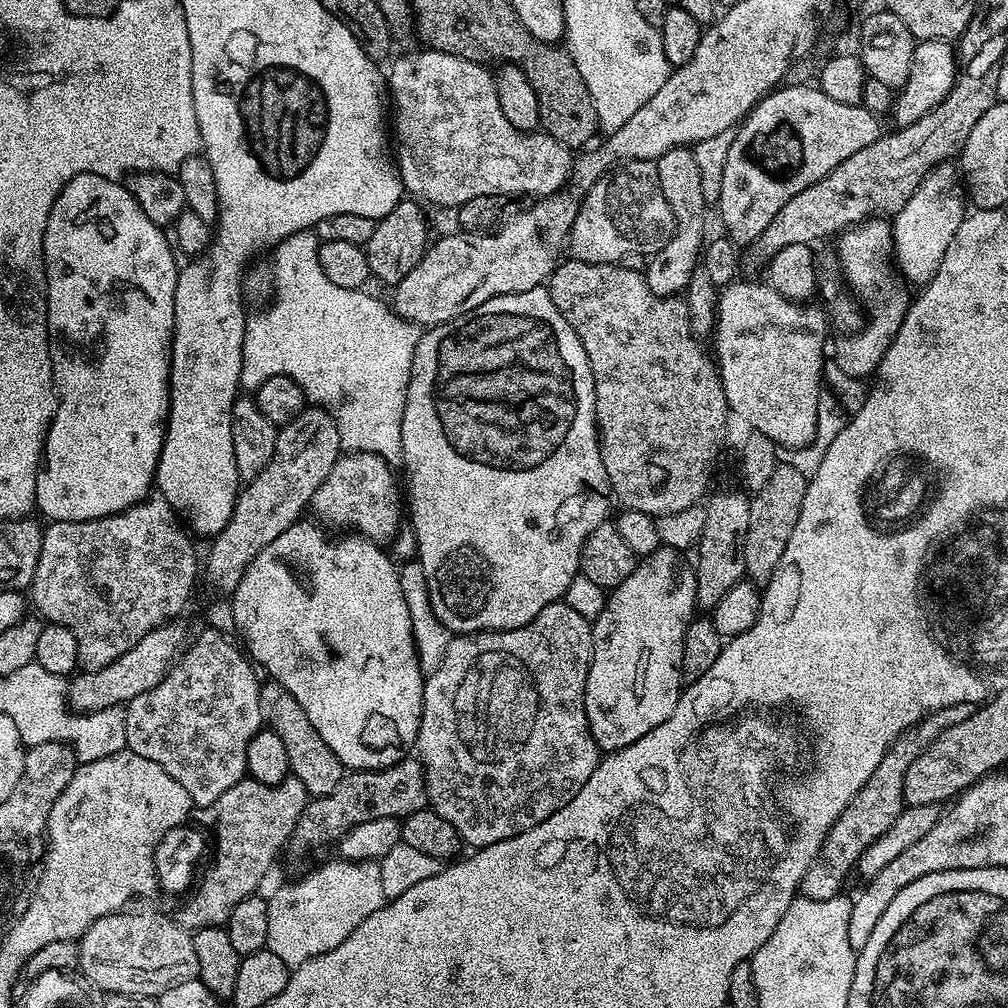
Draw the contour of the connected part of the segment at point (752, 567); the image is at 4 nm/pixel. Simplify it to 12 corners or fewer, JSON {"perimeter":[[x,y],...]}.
{"perimeter":[[778,462],[750,498],[745,575],[772,579],[809,477]]}

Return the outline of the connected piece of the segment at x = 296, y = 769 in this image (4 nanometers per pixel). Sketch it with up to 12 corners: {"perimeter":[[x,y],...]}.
{"perimeter":[[280,694],[266,720],[309,797],[338,790],[344,763]]}

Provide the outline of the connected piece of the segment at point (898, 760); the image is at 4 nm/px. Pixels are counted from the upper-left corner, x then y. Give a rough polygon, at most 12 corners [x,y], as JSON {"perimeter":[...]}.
{"perimeter":[[931,712],[893,742],[828,831],[800,884],[815,900],[844,879],[905,808],[904,779],[922,745],[972,717]]}

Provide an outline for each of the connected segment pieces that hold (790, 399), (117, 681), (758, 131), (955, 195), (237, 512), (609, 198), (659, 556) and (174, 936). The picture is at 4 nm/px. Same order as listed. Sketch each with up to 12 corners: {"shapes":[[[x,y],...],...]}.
{"shapes":[[[741,279],[716,301],[728,407],[781,449],[818,426],[823,307]],[[180,622],[70,680],[73,713],[127,705],[180,659]],[[818,86],[777,87],[735,129],[723,231],[755,245],[794,194],[882,134]],[[959,167],[930,170],[891,221],[894,264],[923,286],[965,215]],[[305,407],[241,487],[211,541],[208,580],[232,593],[261,550],[305,515],[341,454]],[[655,163],[609,168],[574,218],[571,259],[653,256],[676,215]],[[661,546],[591,621],[584,709],[601,753],[682,691],[696,574]],[[121,910],[78,941],[104,994],[158,998],[198,977],[193,933]]]}

